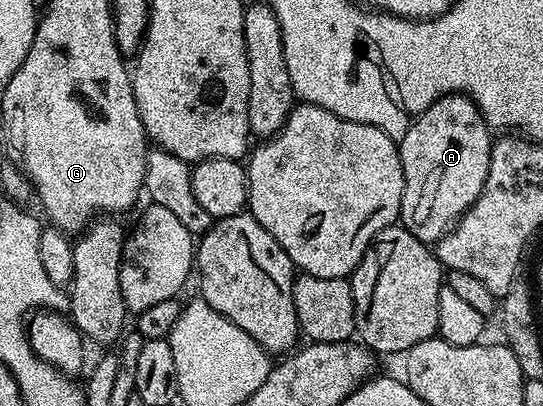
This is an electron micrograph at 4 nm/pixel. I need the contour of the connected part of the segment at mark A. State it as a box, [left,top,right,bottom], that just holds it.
[398,95,493,243]

